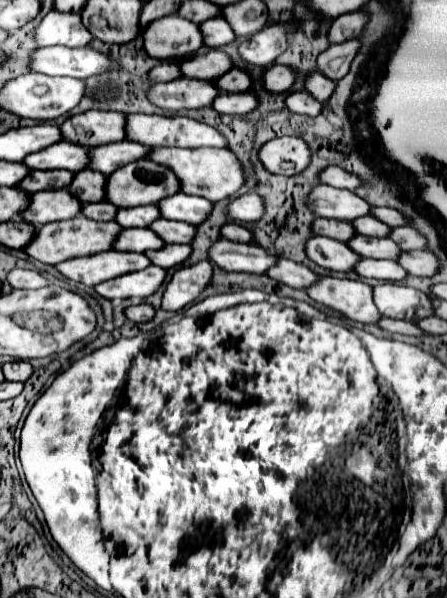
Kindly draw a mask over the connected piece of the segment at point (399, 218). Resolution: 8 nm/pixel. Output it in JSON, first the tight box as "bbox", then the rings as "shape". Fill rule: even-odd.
{"bbox":[373,208,409,228],"shape":[[[373,208],[373,216],[377,216],[381,222],[393,228],[409,224],[409,216],[405,216],[401,210],[395,210],[395,208]]]}

